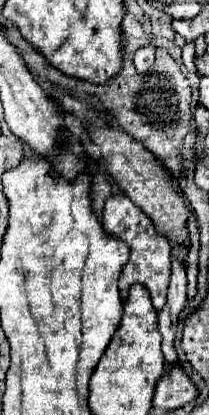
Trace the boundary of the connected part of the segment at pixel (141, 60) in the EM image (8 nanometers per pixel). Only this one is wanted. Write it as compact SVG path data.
M144 46L134 54L134 66L138 74L148 74L152 71L155 61L156 48L154 46Z

